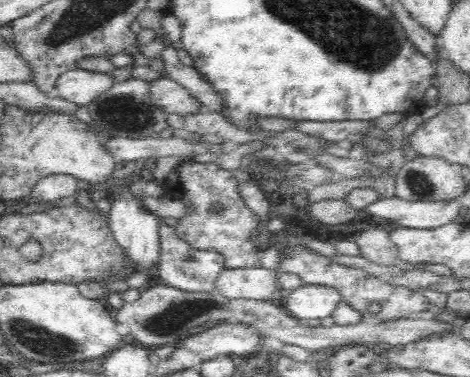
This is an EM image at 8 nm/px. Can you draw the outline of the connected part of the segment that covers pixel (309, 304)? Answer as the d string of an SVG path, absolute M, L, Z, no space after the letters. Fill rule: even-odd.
M303 284L285 293L281 305L288 315L300 320L322 320L332 315L332 311L340 302L340 295L334 288L315 284Z

